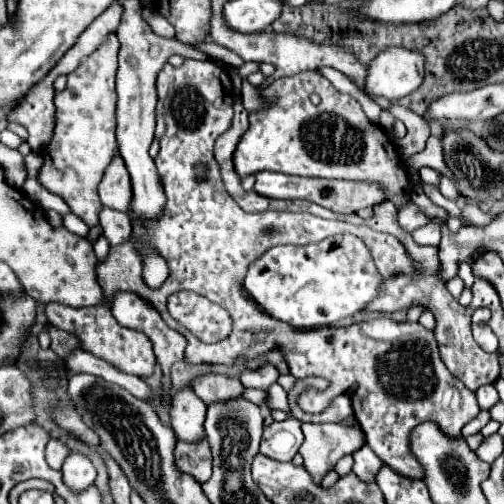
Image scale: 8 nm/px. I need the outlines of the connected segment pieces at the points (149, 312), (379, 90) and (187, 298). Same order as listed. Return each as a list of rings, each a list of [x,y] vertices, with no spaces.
[[[134,293],[116,295],[112,315],[120,325],[140,331],[152,341],[154,355],[162,365],[162,371],[166,377],[170,375],[170,367],[176,361],[182,361],[186,339],[178,331],[170,329],[162,321],[154,305],[146,303],[146,299],[142,299],[140,295],[134,295]]]
[[[388,47],[386,51],[382,51],[370,65],[368,65],[368,75],[366,75],[366,87],[364,93],[374,101],[376,97],[384,97],[388,101],[400,99],[410,95],[414,89],[418,89],[418,85],[422,83],[422,71],[424,71],[424,63],[422,63],[422,55],[414,53],[414,51],[406,51],[400,47]]]
[[[192,291],[172,293],[168,297],[168,313],[192,335],[198,335],[198,339],[206,343],[224,339],[232,327],[230,315],[220,305]]]

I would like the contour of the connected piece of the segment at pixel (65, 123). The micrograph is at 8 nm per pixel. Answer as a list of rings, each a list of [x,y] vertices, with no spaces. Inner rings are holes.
[[[110,33],[104,43],[90,53],[76,71],[68,75],[64,91],[54,95],[56,105],[56,127],[52,141],[46,147],[44,165],[38,173],[40,185],[66,199],[66,205],[78,215],[88,227],[100,225],[102,201],[98,197],[98,183],[104,177],[106,167],[112,163],[118,151],[114,139],[114,71],[118,69],[118,39]]]

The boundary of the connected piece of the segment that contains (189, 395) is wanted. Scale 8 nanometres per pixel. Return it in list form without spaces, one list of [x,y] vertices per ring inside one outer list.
[[[182,389],[176,393],[172,403],[172,431],[180,441],[198,441],[204,435],[206,405],[194,395],[192,389]]]

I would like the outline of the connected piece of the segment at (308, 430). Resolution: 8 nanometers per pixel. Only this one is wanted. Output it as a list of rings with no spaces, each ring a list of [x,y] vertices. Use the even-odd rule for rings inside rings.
[[[302,423],[304,443],[300,455],[304,457],[304,469],[310,473],[316,485],[322,485],[322,479],[328,471],[334,469],[340,457],[358,451],[366,445],[366,435],[358,425],[312,425]]]

